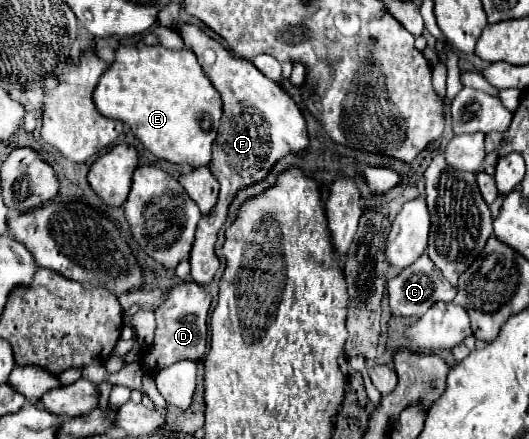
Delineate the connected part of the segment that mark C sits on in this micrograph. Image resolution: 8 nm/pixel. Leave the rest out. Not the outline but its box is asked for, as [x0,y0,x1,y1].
[388,253,456,317]

